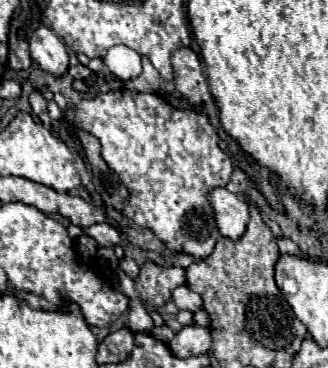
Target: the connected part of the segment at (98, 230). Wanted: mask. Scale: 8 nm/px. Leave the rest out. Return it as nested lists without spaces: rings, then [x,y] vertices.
[[[94,224],[94,226],[86,228],[86,234],[92,236],[100,246],[106,246],[106,248],[114,248],[114,246],[122,244],[118,230],[112,228],[110,224]]]

